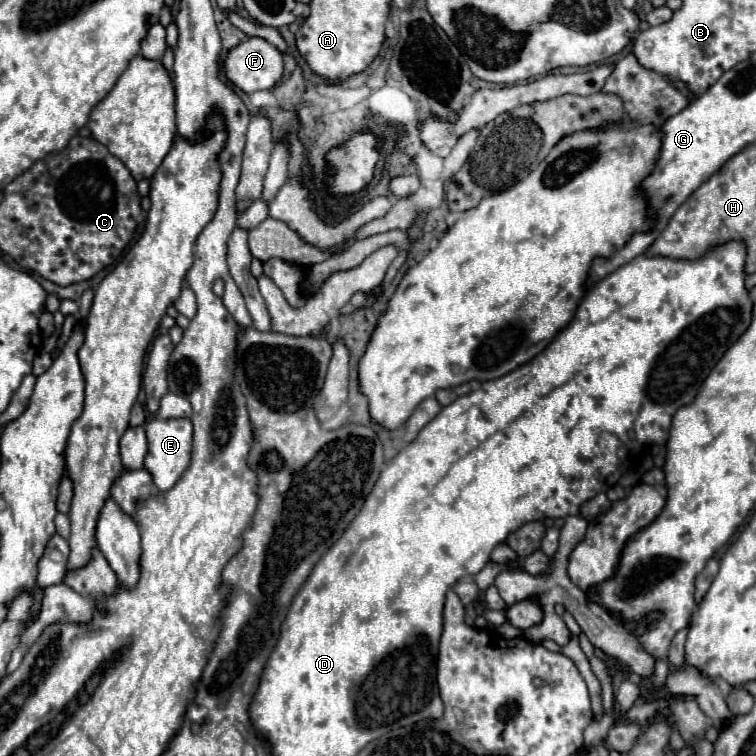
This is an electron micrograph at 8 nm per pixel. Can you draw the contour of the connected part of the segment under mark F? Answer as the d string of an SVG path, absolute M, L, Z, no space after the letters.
M249 37L229 51L225 59L227 77L245 93L271 89L283 75L283 55L261 37Z

